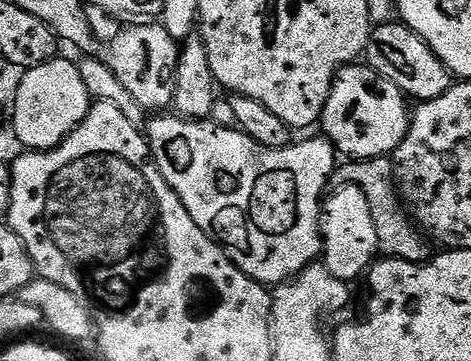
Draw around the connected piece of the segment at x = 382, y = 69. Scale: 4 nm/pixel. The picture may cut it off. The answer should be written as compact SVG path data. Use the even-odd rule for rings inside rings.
M403 22L377 24L373 27L372 35L368 38L366 64L382 78L394 82L394 86L398 86L405 97L416 102L438 98L446 94L446 90L454 83L452 73L436 57L434 50L430 50L430 46L426 46L426 42Z

